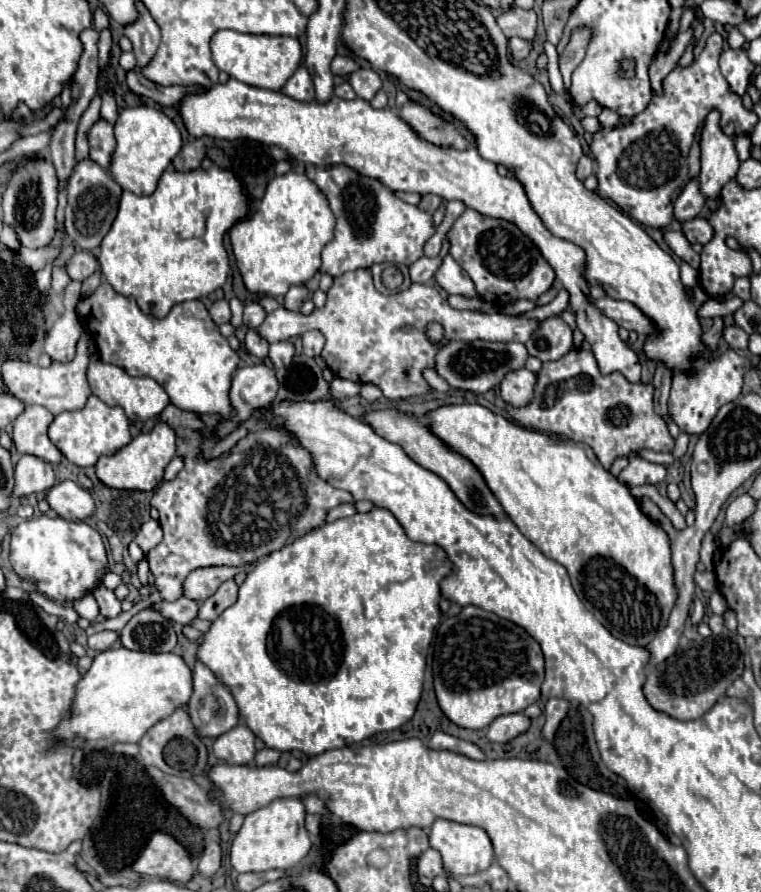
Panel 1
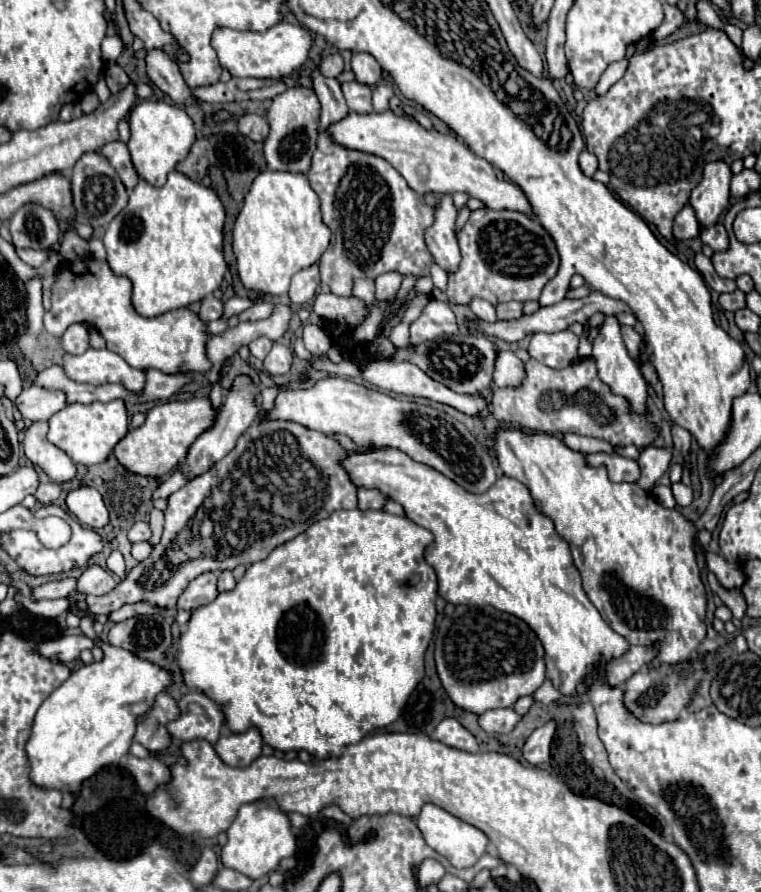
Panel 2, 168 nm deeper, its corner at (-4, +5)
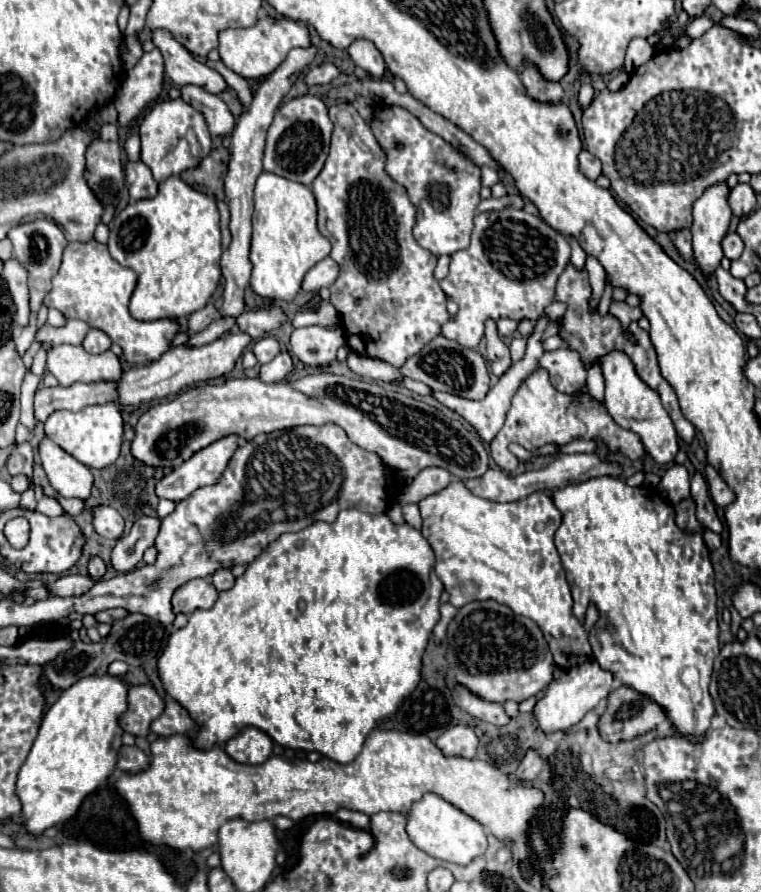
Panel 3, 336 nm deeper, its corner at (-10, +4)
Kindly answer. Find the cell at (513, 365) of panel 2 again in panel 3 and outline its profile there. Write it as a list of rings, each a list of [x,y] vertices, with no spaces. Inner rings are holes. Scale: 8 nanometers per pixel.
[[[491,319],[485,325],[485,339],[487,339],[487,355],[485,355],[485,359],[487,359],[493,375],[501,377],[511,367],[511,353],[509,353],[509,347],[499,339],[497,325]]]

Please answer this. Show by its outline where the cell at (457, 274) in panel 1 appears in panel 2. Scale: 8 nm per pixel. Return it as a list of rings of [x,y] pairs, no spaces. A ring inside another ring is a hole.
[[[443,196],[441,204],[435,206],[435,222],[425,232],[425,242],[435,262],[447,272],[453,274],[459,268],[461,252],[455,236],[455,218],[457,208],[451,202],[451,196]]]

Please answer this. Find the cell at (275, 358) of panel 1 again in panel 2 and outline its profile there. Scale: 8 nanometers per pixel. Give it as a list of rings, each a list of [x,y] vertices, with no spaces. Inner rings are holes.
[[[275,342],[271,352],[267,354],[267,358],[263,360],[263,370],[269,372],[271,376],[287,374],[291,368],[291,360],[293,360],[293,350]]]

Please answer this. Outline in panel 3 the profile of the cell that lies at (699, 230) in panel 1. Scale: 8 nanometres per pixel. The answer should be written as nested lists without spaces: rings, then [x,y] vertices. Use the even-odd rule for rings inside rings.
[[[727,233],[723,239],[723,251],[725,251],[727,259],[731,259],[731,261],[739,259],[743,253],[743,239],[737,233]]]

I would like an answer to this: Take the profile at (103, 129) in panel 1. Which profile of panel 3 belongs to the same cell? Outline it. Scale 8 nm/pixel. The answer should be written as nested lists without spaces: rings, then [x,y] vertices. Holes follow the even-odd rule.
[[[127,163],[125,167],[125,177],[127,177],[127,187],[129,195],[133,199],[147,199],[157,195],[159,183],[153,179],[151,169],[145,163]]]

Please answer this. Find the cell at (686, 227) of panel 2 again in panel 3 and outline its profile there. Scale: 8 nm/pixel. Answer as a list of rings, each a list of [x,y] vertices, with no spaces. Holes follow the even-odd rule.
[[[679,229],[673,235],[673,245],[677,249],[677,253],[685,259],[685,261],[693,261],[693,251],[691,251],[691,231],[689,229]]]

